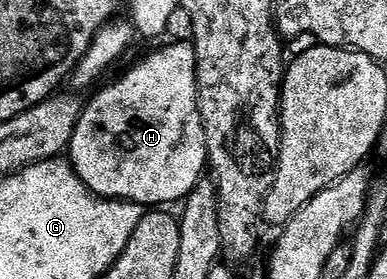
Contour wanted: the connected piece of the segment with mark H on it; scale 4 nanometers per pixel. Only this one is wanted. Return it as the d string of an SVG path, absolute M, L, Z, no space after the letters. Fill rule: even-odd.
M179 41L149 54L120 81L105 86L91 102L88 100L71 136L69 160L80 181L96 197L133 201L144 207L167 207L170 201L179 203L187 198L208 168L207 140L195 88L194 44Z

